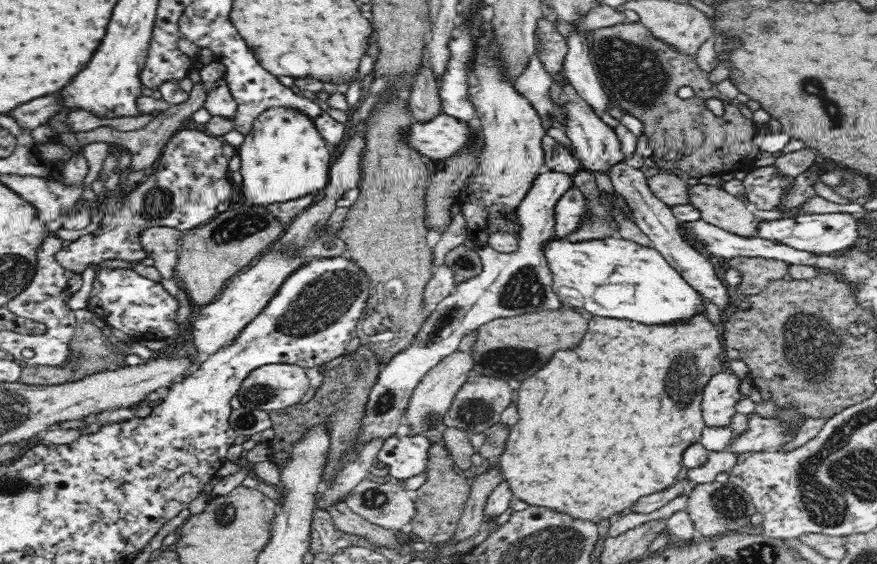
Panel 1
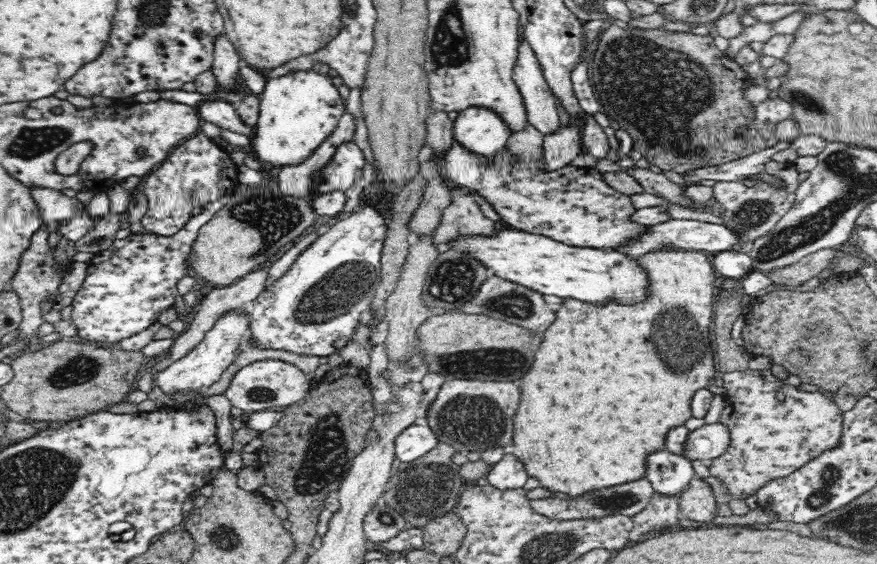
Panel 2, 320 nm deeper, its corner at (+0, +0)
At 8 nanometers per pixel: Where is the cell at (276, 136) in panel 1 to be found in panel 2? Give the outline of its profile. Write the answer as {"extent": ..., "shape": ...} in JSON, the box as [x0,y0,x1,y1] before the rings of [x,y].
{"extent":[252,68,345,166],"shape":[[[313,68],[310,70],[290,71],[284,76],[268,79],[264,91],[257,96],[259,99],[259,116],[256,124],[256,136],[252,146],[258,154],[258,160],[266,166],[282,166],[282,164],[301,164],[308,156],[315,152],[335,130],[340,117],[345,114],[345,100],[340,96],[334,80],[327,74],[318,74]]]}

